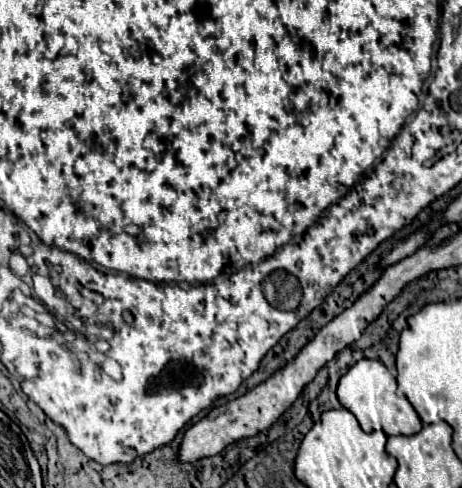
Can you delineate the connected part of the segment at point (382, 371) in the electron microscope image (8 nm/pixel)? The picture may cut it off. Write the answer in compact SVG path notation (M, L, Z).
M362 358L340 378L338 400L346 410L350 410L356 416L364 432L382 430L388 436L418 434L422 430L422 422L410 406L410 402L406 398L400 398L396 390L396 378L388 372L388 368L382 362Z

